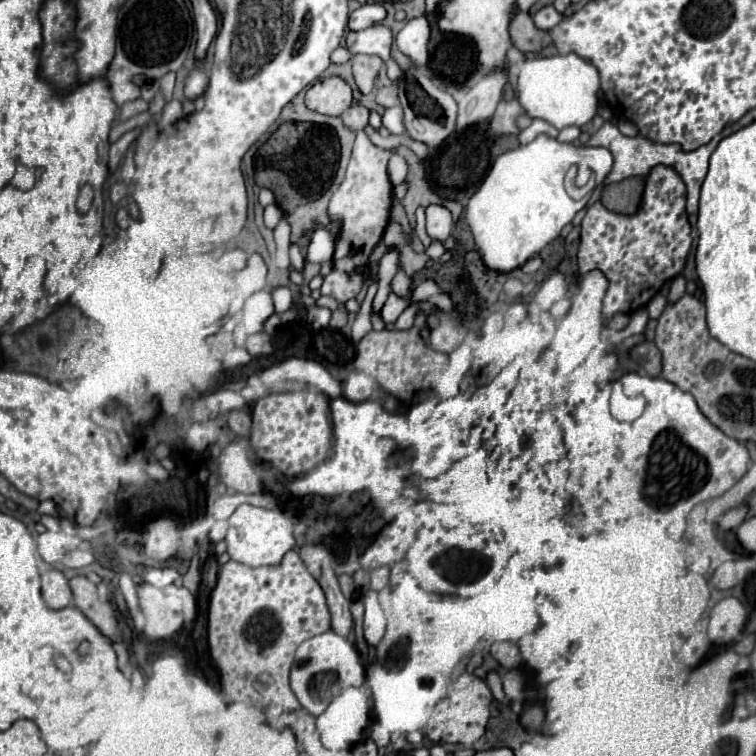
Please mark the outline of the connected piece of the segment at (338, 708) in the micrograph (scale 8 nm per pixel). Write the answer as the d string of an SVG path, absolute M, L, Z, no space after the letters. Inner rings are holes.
M350 687L336 697L328 709L316 719L322 745L326 749L348 749L360 741L368 725L370 699L366 691Z

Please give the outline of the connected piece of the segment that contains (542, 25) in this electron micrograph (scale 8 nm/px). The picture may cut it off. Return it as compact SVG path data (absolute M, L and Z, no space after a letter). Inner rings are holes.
M548 5L548 7L542 7L536 15L534 15L534 23L538 29L544 29L544 31L550 31L554 25L558 25L562 21L562 15L554 9L554 5Z

